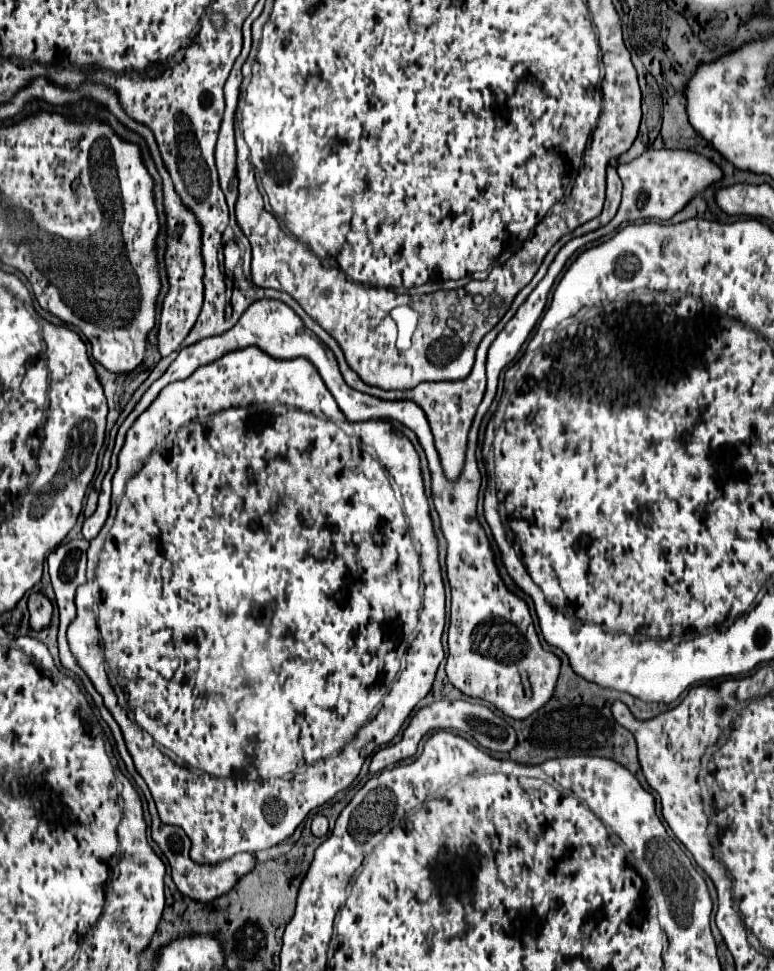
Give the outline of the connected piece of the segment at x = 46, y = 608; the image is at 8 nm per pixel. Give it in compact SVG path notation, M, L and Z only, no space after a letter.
M41 592L31 594L29 596L29 614L31 614L31 628L33 630L41 630L51 622L51 614L53 614L53 606L49 602L49 598Z

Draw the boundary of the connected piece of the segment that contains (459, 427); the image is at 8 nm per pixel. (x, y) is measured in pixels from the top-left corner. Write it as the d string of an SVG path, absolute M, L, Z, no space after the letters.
M489 332L479 348L477 348L477 354L475 354L475 366L471 370L471 374L465 378L465 380L457 380L457 382L423 382L423 384L417 384L413 390L381 390L381 388L375 388L375 386L369 386L365 384L345 362L343 358L343 352L339 350L339 346L333 342L333 346L329 346L329 350L333 350L337 362L339 362L339 368L341 368L341 374L345 378L345 382L363 392L363 394L369 394L369 396L377 396L377 398L383 398L383 400L413 400L417 402L425 414L427 414L427 420L429 420L429 426L431 426L431 432L435 436L435 446L437 446L437 452L441 456L441 464L443 464L443 470L445 470L445 476L449 480L455 480L463 468L463 460L465 460L465 446L467 446L467 432L471 428L471 422L473 422L473 416L475 416L475 410L485 394L485 358L487 358L487 348L489 344L493 342L493 332Z

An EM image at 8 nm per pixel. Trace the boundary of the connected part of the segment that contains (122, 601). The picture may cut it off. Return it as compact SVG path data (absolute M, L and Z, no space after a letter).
M247 346L217 358L217 362L209 362L209 366L199 366L189 378L169 384L157 396L157 400L129 428L113 484L123 484L115 490L124 492L112 493L109 517L87 550L87 583L76 592L76 617L67 630L71 652L103 696L113 718L125 718L129 710L119 706L117 694L111 686L119 686L125 694L133 712L129 718L135 718L135 724L145 732L143 738L125 738L129 754L151 790L161 822L181 826L189 836L193 844L191 858L195 862L217 864L239 852L271 848L289 838L313 808L345 790L357 778L365 762L361 750L367 742L375 742L375 746L389 744L399 734L417 702L433 688L437 668L443 660L441 634L446 616L445 586L439 566L439 542L433 532L419 456L409 438L385 420L348 421L313 364L305 362L305 358L287 362L273 360L257 346Z

